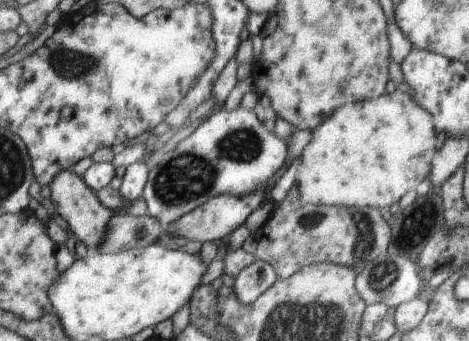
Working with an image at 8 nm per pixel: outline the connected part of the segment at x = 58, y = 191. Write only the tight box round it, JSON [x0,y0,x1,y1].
[49,169,116,251]

